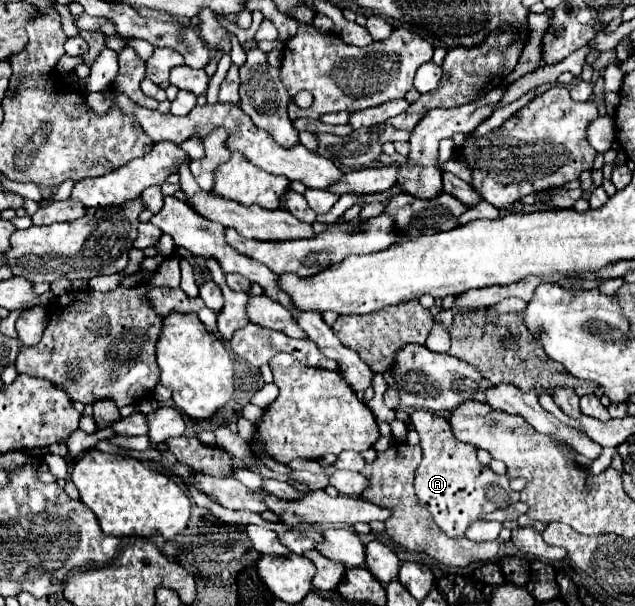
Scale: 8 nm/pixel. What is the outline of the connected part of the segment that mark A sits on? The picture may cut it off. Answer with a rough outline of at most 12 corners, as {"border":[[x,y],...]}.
{"border":[[416,410],[416,496],[446,536],[518,502],[444,416]]}

